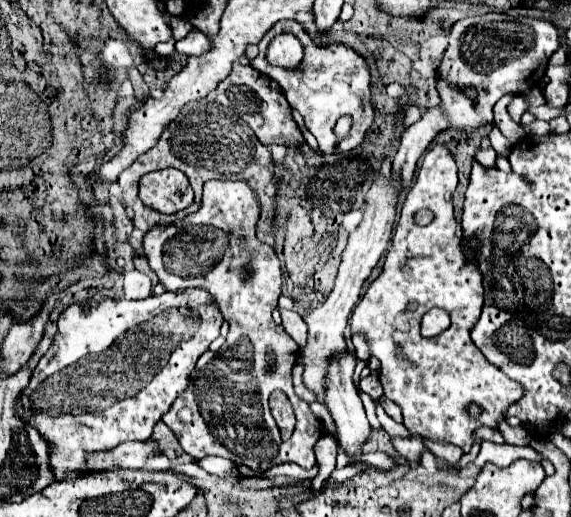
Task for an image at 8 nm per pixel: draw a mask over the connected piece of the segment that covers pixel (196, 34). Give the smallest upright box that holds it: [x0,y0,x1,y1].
[176,29,212,57]

